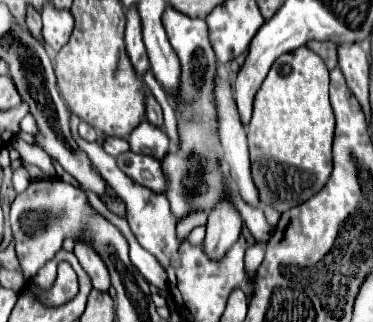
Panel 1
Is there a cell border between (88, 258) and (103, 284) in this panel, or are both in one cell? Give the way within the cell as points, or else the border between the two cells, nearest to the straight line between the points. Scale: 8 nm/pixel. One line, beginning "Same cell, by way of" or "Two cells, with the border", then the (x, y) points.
Same cell, by way of (99, 267)

